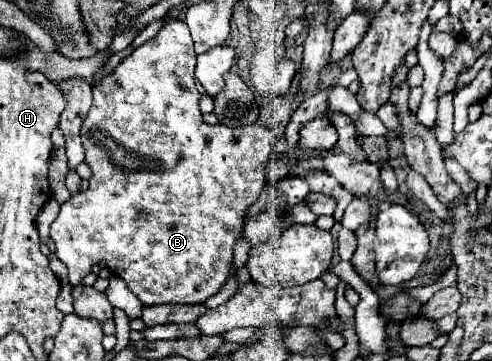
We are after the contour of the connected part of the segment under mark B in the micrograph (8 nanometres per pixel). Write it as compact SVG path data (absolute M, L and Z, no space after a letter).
M173 20L161 28L161 32L133 50L123 62L115 66L111 74L105 76L105 80L93 88L93 106L89 114L83 120L81 126L81 140L85 148L85 162L91 168L91 178L89 178L89 188L87 192L79 192L71 196L63 206L59 216L51 224L51 238L55 242L55 254L59 256L61 262L69 268L69 282L73 286L81 284L81 280L91 272L91 266L97 262L105 262L107 268L119 276L121 280L127 282L129 290L143 302L143 306L153 306L153 304L193 304L211 298L213 294L219 292L219 288L225 284L229 276L229 266L231 266L231 256L233 256L233 244L237 240L237 234L241 234L243 228L243 216L247 208L259 198L263 186L267 184L265 178L265 166L279 144L279 138L273 134L271 128L261 126L261 124L249 124L243 128L229 128L223 124L209 126L201 118L199 110L199 92L195 88L193 80L193 70L195 70L195 50L193 50L193 40L189 34L189 28L185 28L185 22Z

